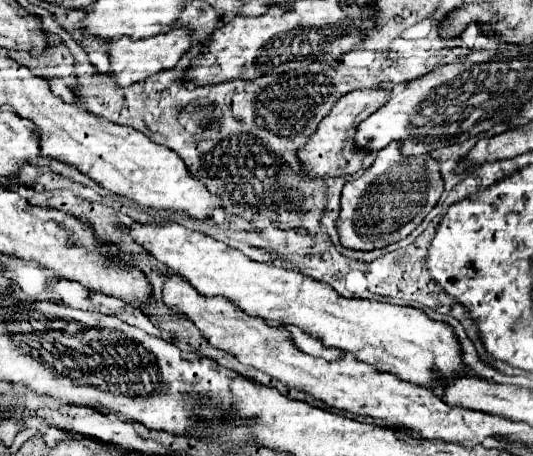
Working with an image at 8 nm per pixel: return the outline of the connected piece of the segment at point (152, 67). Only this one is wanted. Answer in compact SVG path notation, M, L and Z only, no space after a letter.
M172 29L166 35L154 35L154 37L146 37L142 41L134 41L130 37L120 37L116 41L110 41L110 67L108 73L114 77L118 87L128 87L132 83L140 83L146 77L160 73L164 69L172 69L180 57L190 49L190 33L186 33L186 29Z

